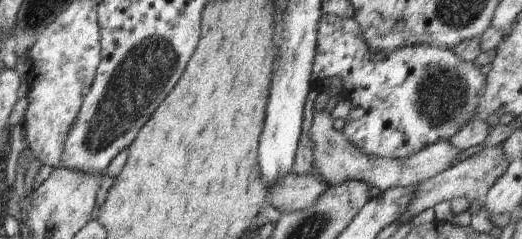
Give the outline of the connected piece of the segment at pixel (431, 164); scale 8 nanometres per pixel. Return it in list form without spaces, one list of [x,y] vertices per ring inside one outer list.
[[[324,109],[323,113],[319,110],[319,115],[317,115],[308,132],[314,144],[313,168],[329,184],[359,180],[371,187],[376,186],[382,191],[391,187],[421,183],[456,165],[461,154],[461,151],[453,146],[451,141],[437,141],[435,144],[426,146],[404,159],[373,158],[354,147],[341,131],[335,130],[333,121],[330,113],[326,115]]]

